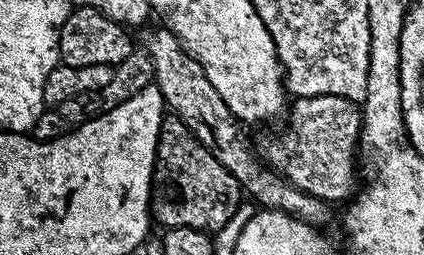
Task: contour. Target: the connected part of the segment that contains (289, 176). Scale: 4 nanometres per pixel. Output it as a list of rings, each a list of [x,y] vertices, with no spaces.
[[[344,96],[294,98],[288,110],[288,118],[289,114],[290,127],[283,132],[282,138],[268,139],[266,147],[260,150],[265,164],[293,186],[311,194],[313,198],[319,198],[321,202],[345,203],[356,190],[354,158],[356,162],[362,136],[359,103]]]

